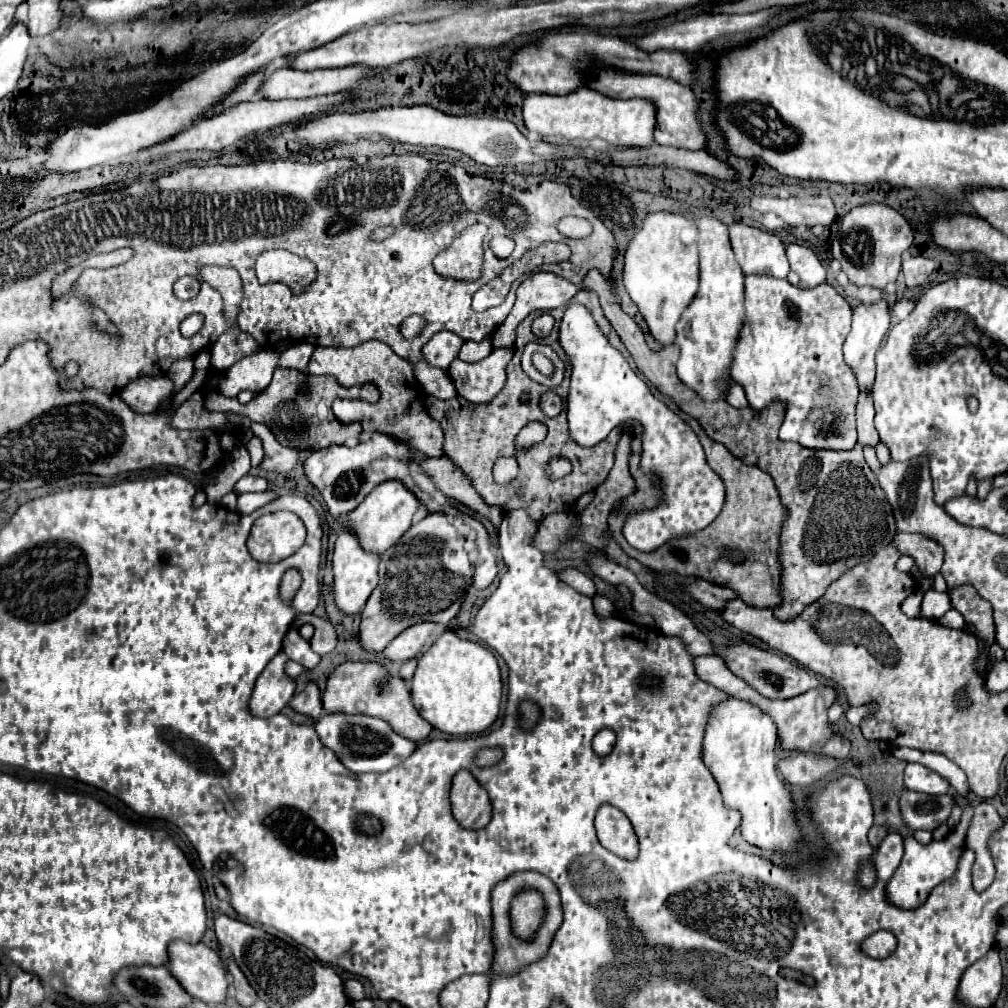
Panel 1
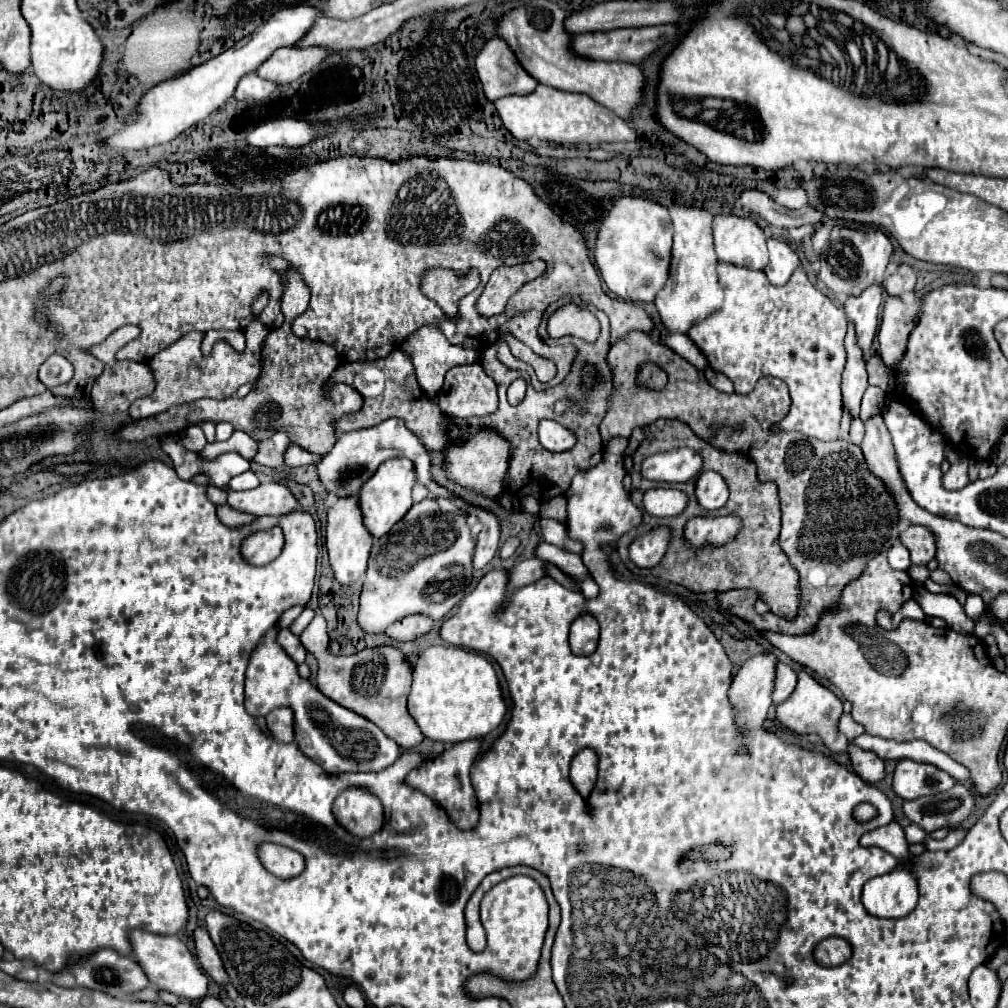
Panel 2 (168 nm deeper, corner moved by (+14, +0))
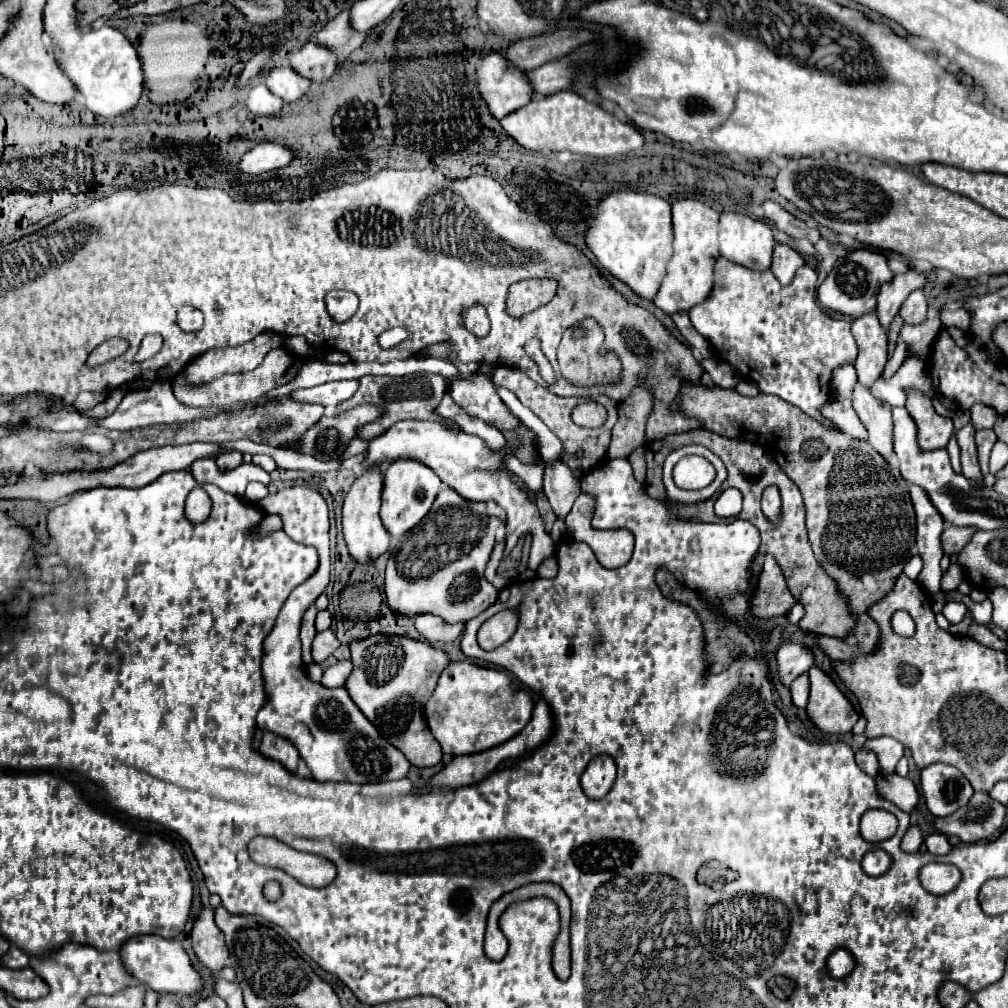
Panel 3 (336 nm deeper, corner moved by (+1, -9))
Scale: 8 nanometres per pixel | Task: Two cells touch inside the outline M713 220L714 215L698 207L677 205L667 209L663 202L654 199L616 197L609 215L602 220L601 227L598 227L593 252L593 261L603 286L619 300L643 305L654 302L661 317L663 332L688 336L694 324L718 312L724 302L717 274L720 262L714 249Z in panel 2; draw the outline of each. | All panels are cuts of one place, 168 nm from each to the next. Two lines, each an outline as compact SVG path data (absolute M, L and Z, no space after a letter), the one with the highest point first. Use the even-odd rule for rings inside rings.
M616 197L609 215L598 227L594 264L603 286L619 300L652 303L670 276L674 229L663 202L642 197Z
M677 205L670 209L670 216L674 229L670 276L663 289L657 293L654 304L665 334L670 332L688 336L694 324L718 312L724 302L717 274L720 262L714 249L714 215L702 208Z

